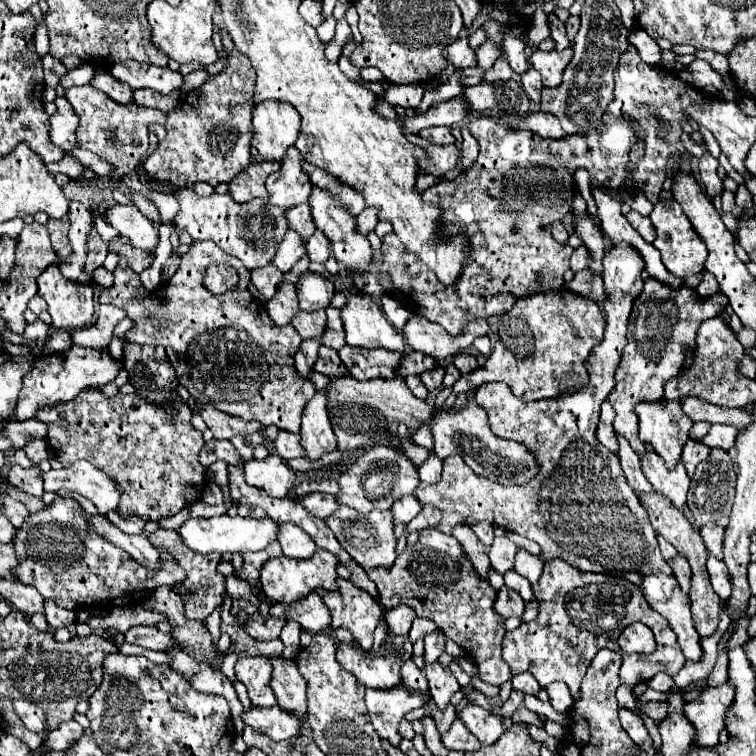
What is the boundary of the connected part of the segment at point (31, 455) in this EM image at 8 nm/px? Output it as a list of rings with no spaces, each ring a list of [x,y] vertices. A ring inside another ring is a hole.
[[[35,439],[35,441],[27,441],[27,445],[25,445],[25,449],[23,449],[23,451],[27,453],[27,459],[29,459],[29,461],[33,461],[35,465],[37,465],[39,461],[43,461],[43,459],[47,459],[47,457],[49,457],[47,441],[39,441],[39,439]]]

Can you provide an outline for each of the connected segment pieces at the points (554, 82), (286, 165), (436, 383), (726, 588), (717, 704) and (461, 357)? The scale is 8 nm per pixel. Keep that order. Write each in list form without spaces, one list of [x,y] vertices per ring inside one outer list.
[[[567,47],[563,51],[541,51],[535,49],[531,55],[533,67],[543,77],[543,87],[559,87],[559,81],[563,79],[563,69],[567,67],[567,61],[571,61],[573,49]]]
[[[293,147],[287,151],[287,159],[281,163],[281,169],[267,177],[265,185],[269,191],[269,203],[281,209],[289,209],[297,203],[303,203],[311,195],[311,181],[303,173],[303,155]]]
[[[439,365],[439,367],[431,369],[431,371],[421,373],[421,379],[423,379],[423,383],[425,383],[425,387],[427,387],[429,391],[435,391],[435,389],[439,389],[439,387],[441,387],[443,375],[445,375],[445,367],[441,367],[441,365]]]
[[[709,553],[707,555],[707,571],[709,571],[709,581],[711,581],[713,589],[715,589],[715,593],[725,601],[731,595],[727,565]]]
[[[725,683],[707,687],[697,699],[685,703],[685,717],[695,727],[695,747],[715,747],[719,733],[725,729],[725,711],[731,705],[735,689]]]
[[[459,353],[455,359],[453,359],[453,365],[465,375],[465,373],[471,373],[475,371],[479,365],[477,365],[477,357],[473,353]]]

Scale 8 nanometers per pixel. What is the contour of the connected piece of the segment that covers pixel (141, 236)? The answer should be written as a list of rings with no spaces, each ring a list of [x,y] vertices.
[[[113,205],[105,213],[105,221],[129,239],[133,247],[153,251],[159,243],[159,235],[151,227],[151,221],[133,205]]]

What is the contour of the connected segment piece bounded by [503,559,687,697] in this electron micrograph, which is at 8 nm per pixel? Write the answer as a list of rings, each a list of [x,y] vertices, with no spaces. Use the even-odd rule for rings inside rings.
[[[553,559],[543,565],[543,575],[539,577],[537,585],[533,585],[533,593],[539,603],[537,619],[519,625],[503,639],[503,659],[509,663],[513,675],[531,671],[541,687],[547,687],[553,681],[565,681],[571,695],[579,697],[581,679],[595,653],[599,649],[619,651],[619,633],[635,621],[645,623],[653,631],[657,651],[651,655],[641,655],[641,673],[639,666],[637,675],[629,677],[629,685],[649,681],[659,671],[673,677],[687,661],[665,617],[651,609],[637,585],[627,583],[625,579],[605,573],[583,573],[567,561]]]

